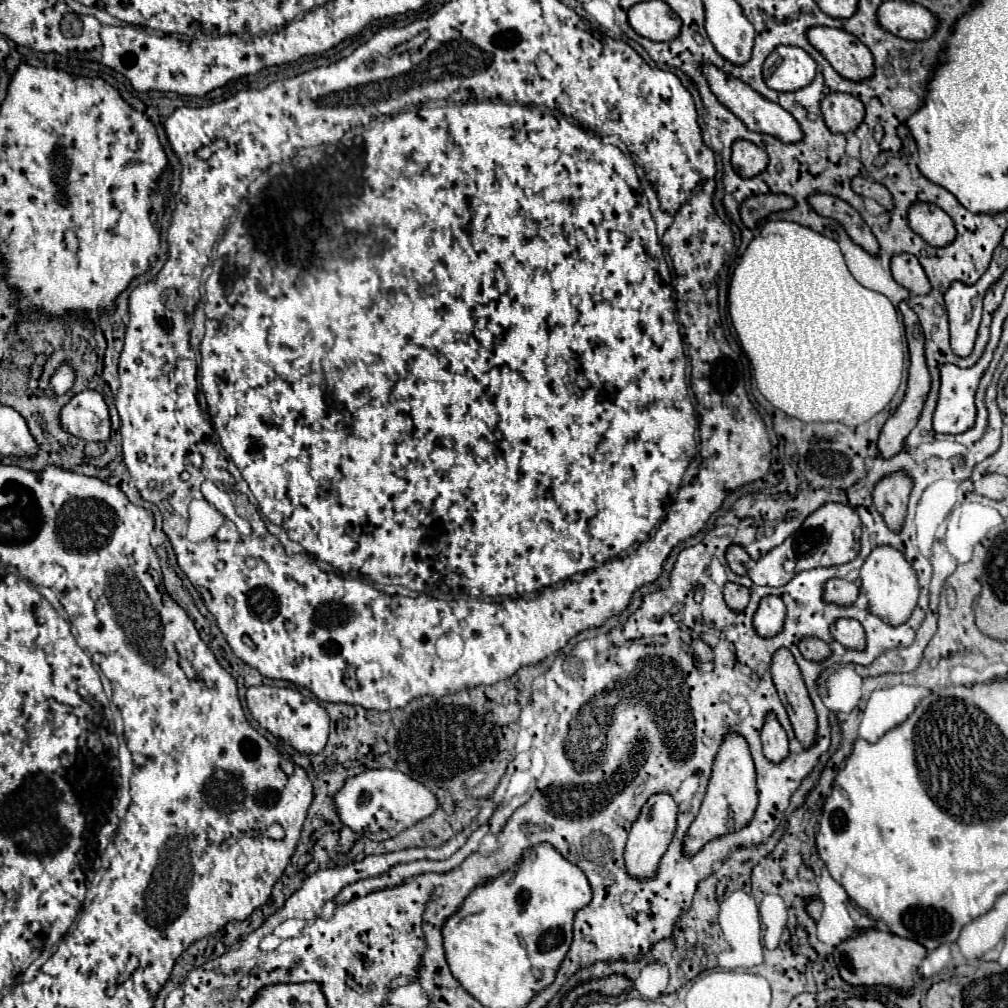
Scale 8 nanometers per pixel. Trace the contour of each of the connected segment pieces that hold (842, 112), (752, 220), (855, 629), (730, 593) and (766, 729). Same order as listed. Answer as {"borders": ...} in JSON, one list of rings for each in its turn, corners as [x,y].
{"borders":[[[[828,93],[822,99],[822,115],[832,133],[850,133],[864,119],[864,103],[850,93]]],[[[776,193],[752,195],[752,197],[748,197],[748,199],[742,201],[742,205],[740,205],[740,217],[742,217],[742,223],[748,229],[754,229],[772,211],[792,209],[792,207],[794,207],[794,199],[788,197],[788,195],[776,195]]],[[[836,619],[830,627],[832,637],[844,647],[862,649],[864,647],[864,629],[856,619]]],[[[726,583],[724,585],[724,599],[726,599],[726,603],[728,603],[730,609],[742,611],[748,605],[748,601],[750,601],[750,591],[744,585]]],[[[768,713],[766,721],[764,721],[760,737],[762,737],[764,755],[770,761],[782,761],[784,757],[788,757],[788,737],[786,737],[786,731],[780,727],[778,719],[772,713]]]]}

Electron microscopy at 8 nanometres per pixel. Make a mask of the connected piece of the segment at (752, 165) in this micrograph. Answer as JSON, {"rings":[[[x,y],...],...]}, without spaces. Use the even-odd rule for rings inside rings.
{"rings":[[[736,141],[732,145],[732,167],[742,177],[754,177],[768,165],[768,155],[764,149],[754,145],[752,141]]]}

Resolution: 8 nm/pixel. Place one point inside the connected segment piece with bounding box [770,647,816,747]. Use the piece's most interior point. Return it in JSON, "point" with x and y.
{"point":[785,673]}

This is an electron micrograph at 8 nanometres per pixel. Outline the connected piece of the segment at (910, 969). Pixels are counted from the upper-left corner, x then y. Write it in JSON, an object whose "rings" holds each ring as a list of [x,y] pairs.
{"rings":[[[872,927],[860,929],[854,937],[848,937],[844,939],[844,943],[836,945],[834,961],[838,965],[840,977],[850,985],[894,985],[902,991],[910,991],[912,977],[916,975],[918,965],[926,957],[926,953],[928,951],[912,939],[904,939],[892,935],[890,931]]]}

